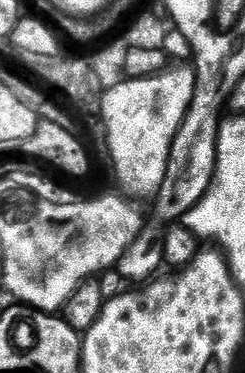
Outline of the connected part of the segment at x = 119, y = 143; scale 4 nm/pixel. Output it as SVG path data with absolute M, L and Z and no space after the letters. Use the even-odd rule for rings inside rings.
M171 65L149 78L126 78L102 96L100 119L106 125L106 142L114 161L114 174L127 195L157 195L164 184L172 140L192 104L196 75L189 65Z

